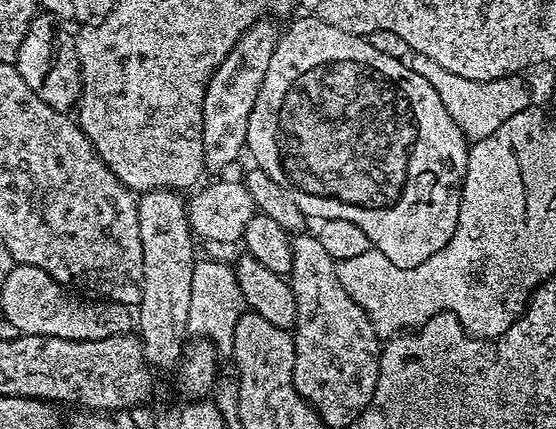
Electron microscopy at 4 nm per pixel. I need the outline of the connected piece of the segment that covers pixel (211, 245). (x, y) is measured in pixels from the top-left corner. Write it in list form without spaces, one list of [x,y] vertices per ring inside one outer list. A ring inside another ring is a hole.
[[[208,242],[207,250],[213,260],[198,259],[191,274],[191,310],[189,311],[189,331],[194,337],[208,340],[218,353],[229,354],[233,350],[235,326],[246,311],[245,299],[236,282],[234,269],[217,260],[236,261],[239,256],[237,244],[231,242]]]

